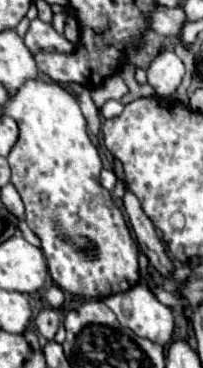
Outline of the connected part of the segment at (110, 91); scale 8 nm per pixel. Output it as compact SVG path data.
M118 74L108 76L100 86L96 86L96 88L92 88L92 90L90 90L92 100L94 100L94 104L96 104L98 108L102 108L102 106L104 106L104 102L106 102L106 100L110 100L110 98L120 100L126 92L128 92L128 86L122 82L122 78L120 78Z

